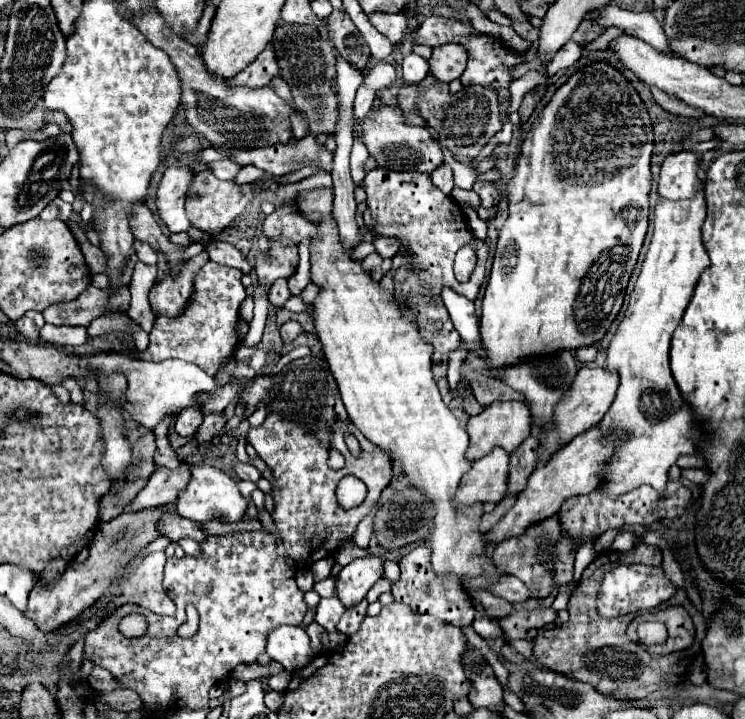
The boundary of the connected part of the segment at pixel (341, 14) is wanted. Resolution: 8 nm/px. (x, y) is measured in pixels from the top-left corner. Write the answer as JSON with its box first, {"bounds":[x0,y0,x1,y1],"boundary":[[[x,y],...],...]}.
{"bounds":[327,11,371,71],"boundary":[[[333,11],[327,19],[327,27],[331,27],[331,41],[337,53],[359,71],[367,69],[371,61],[371,51],[349,15],[345,11]]]}

